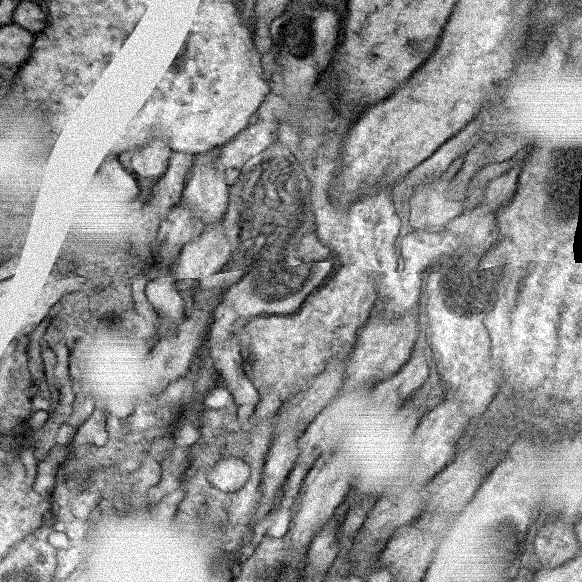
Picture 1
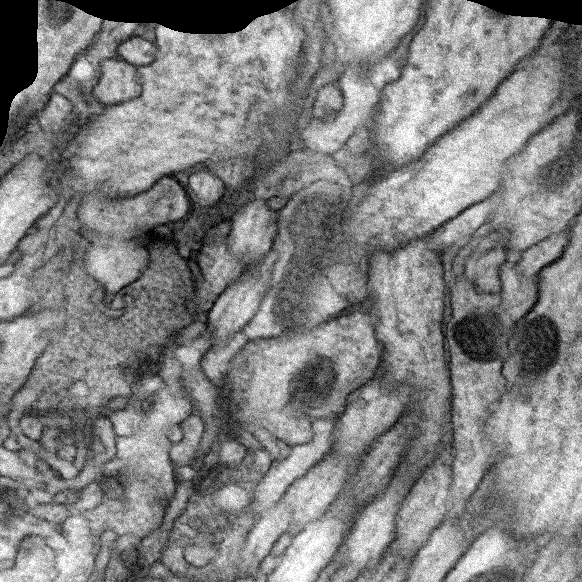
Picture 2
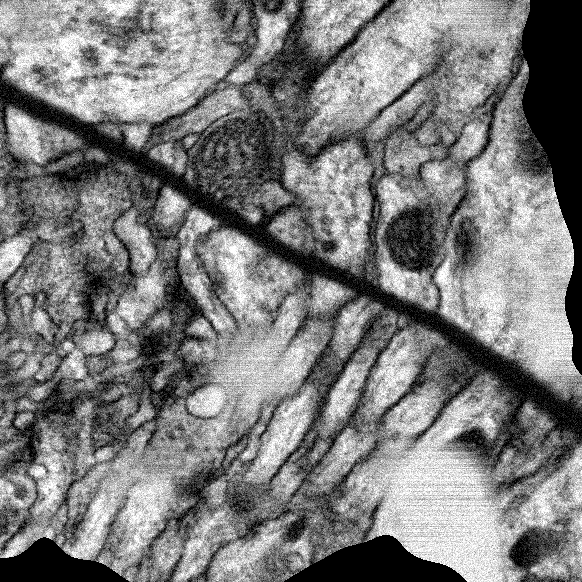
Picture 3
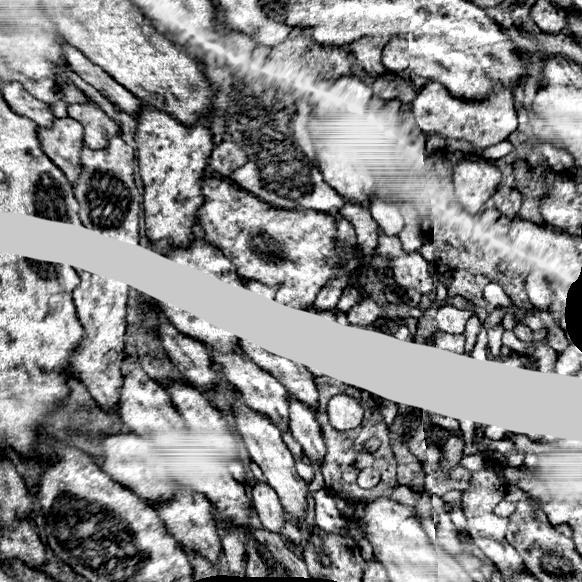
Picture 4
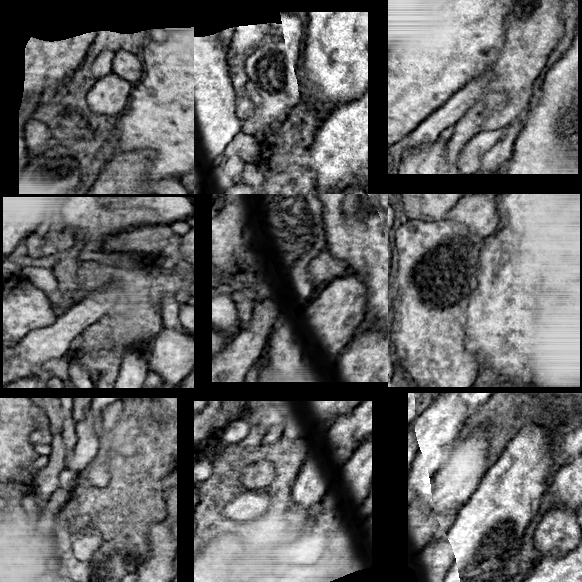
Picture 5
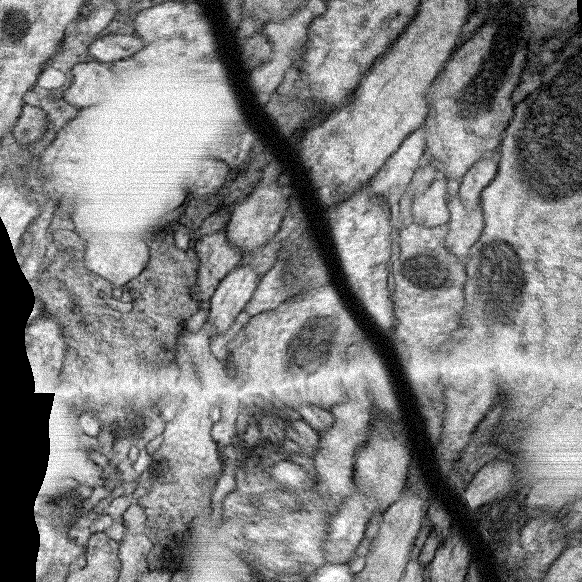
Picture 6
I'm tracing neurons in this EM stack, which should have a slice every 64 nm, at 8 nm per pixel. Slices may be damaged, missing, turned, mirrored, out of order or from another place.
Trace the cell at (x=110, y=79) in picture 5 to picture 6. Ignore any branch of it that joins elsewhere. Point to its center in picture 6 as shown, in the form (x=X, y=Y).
(x=94, y=87)

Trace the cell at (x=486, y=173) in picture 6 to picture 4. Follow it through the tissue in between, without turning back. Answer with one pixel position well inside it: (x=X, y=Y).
(x=17, y=99)

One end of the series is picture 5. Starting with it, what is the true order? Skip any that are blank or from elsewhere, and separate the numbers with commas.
5, 1, 3, 4, 2, 6

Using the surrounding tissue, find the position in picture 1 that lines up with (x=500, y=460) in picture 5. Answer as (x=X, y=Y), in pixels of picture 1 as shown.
(x=502, y=462)

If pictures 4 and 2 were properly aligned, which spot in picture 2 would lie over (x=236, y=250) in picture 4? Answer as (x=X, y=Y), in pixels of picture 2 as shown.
(x=347, y=380)

